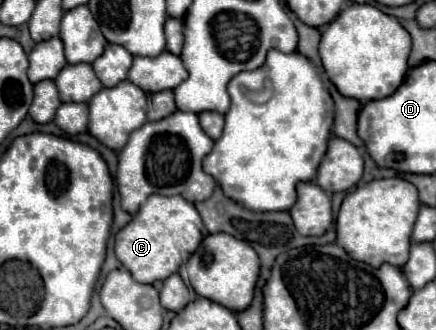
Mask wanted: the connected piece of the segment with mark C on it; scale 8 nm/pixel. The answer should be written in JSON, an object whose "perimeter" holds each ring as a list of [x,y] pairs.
{"perimeter":[[[151,194],[131,222],[115,234],[115,254],[137,282],[153,284],[155,280],[165,280],[169,274],[175,274],[193,250],[197,250],[203,238],[201,230],[203,222],[197,208],[183,196]]]}

